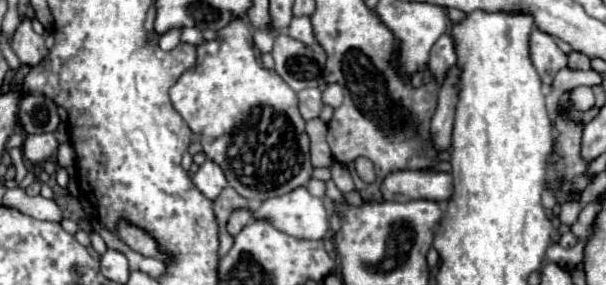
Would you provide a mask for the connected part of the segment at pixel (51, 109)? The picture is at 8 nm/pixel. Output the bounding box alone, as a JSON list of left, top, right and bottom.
[20,93,60,133]

